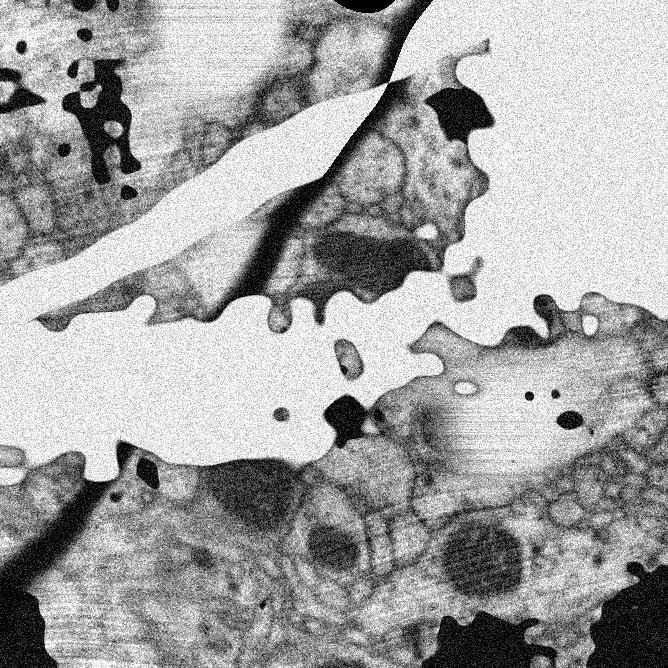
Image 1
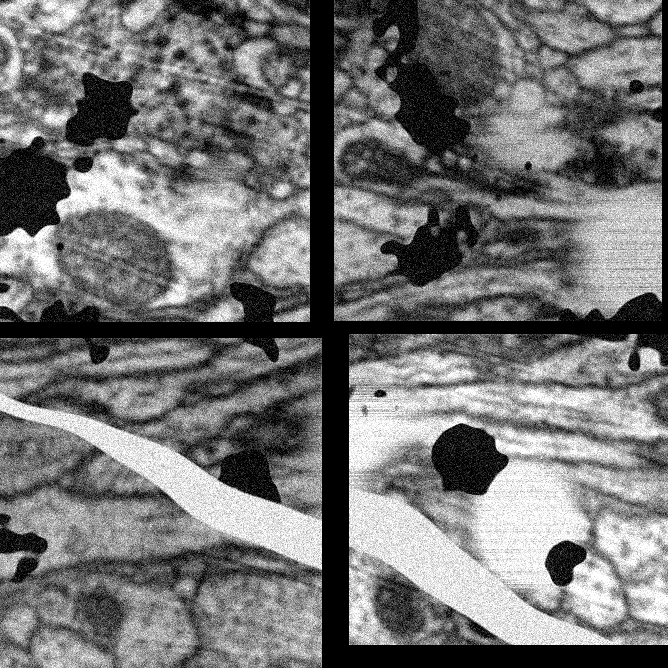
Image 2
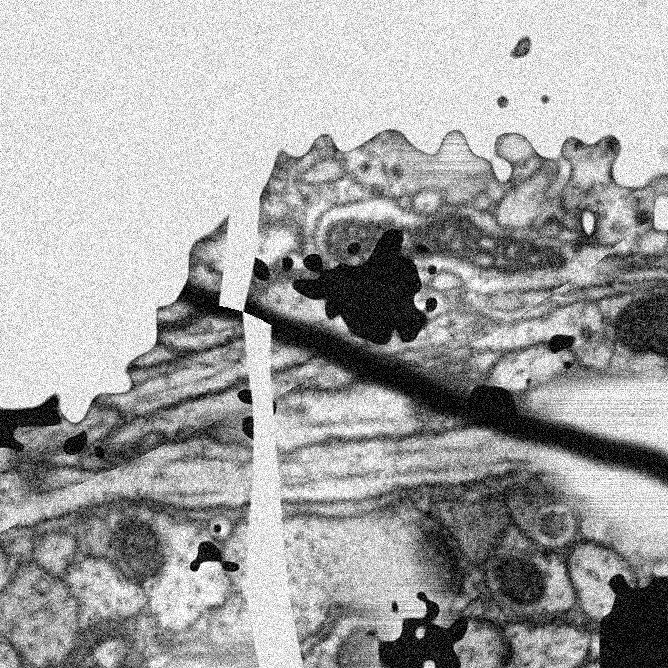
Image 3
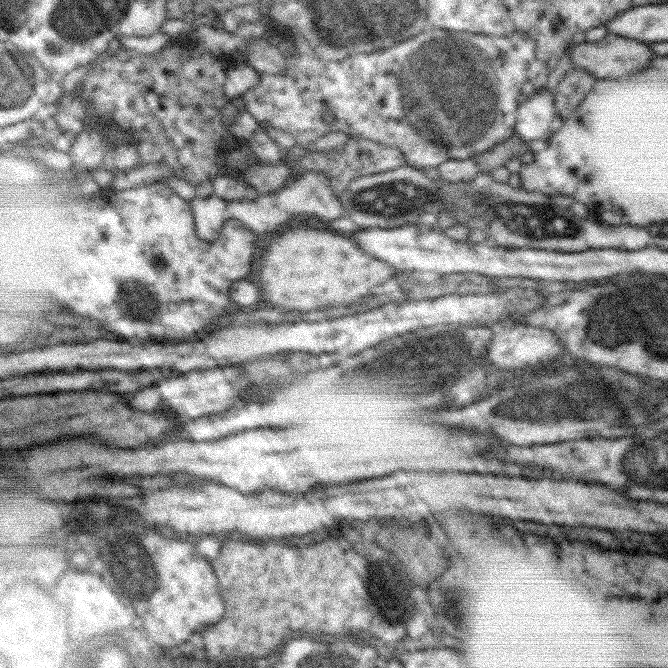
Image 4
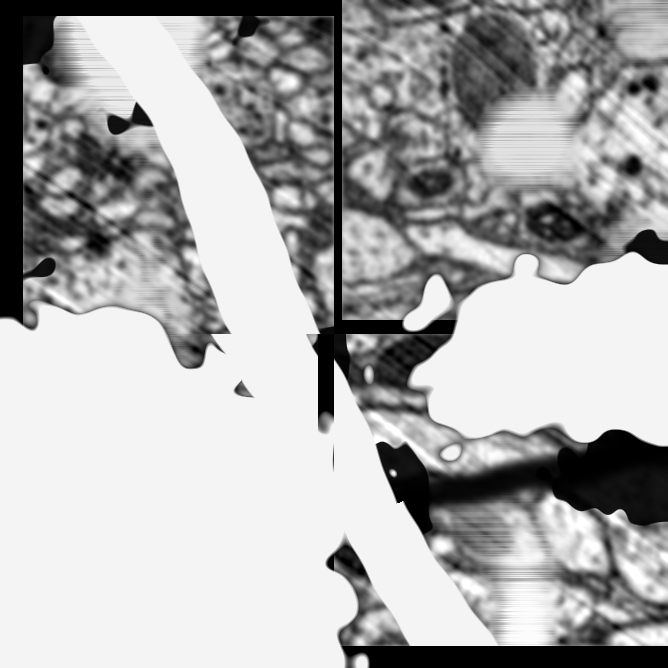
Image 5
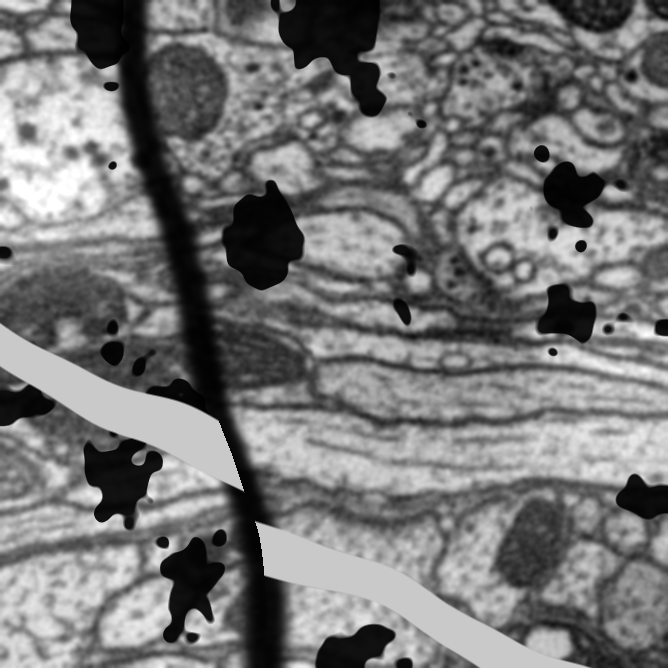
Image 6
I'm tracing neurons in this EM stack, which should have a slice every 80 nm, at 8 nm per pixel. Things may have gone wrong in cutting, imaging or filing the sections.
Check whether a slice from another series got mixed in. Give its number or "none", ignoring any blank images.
1

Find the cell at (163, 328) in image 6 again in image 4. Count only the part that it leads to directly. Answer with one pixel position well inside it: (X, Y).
(526, 346)

